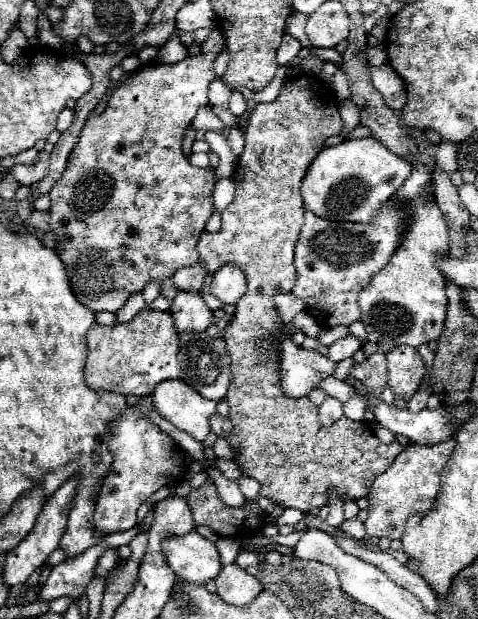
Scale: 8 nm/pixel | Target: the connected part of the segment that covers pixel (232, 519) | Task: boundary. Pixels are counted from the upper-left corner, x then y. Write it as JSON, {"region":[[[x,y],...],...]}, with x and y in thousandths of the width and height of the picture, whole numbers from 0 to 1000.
{"region":[[[431,775],[418,788],[402,792],[393,798],[393,811],[402,817],[402,827],[406,827],[406,843],[410,847],[427,847],[435,853],[444,853],[456,866],[464,869],[494,869],[502,876],[515,876],[523,872],[527,866],[544,863],[544,853],[552,850],[548,840],[552,840],[552,824],[540,817],[536,808],[515,808],[506,817],[498,821],[481,821],[469,814],[469,808],[456,801],[452,795],[452,785],[444,775]]]}

